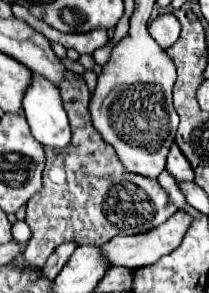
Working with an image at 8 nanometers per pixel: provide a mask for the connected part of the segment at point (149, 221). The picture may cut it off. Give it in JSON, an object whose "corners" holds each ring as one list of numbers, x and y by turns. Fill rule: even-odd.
{"corners":[[67,70,59,84,61,98,71,122,71,144,63,150,45,146,43,188,29,200,25,222,31,226,31,240,23,258,31,266,43,266,49,254,63,242,105,244,119,234,143,234,177,212,157,180,127,172,115,150,99,136,89,116,89,88,83,76]]}

